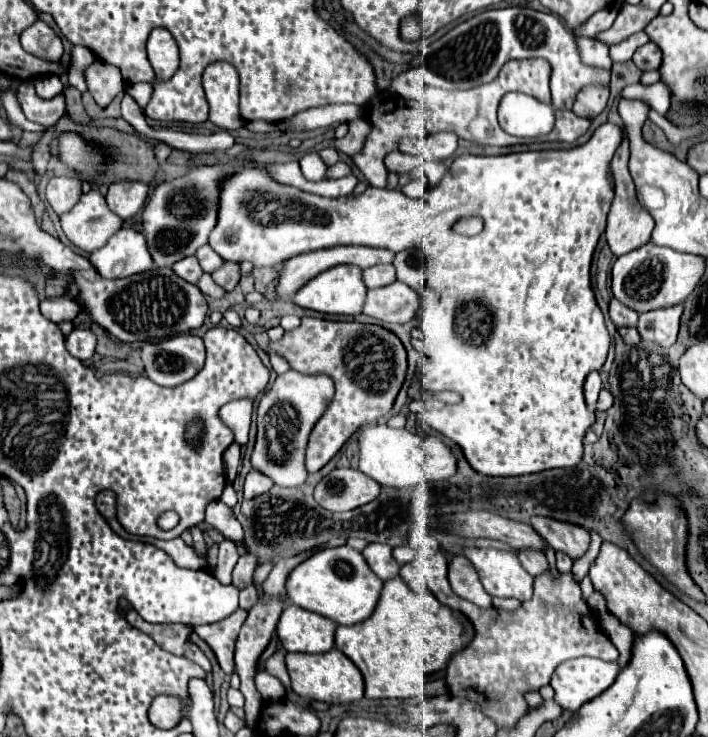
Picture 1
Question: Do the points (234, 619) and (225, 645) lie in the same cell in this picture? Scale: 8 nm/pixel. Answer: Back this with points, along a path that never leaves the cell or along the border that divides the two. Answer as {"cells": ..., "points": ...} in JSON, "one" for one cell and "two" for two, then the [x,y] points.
{"cells":"one","points":[[228,632]]}

